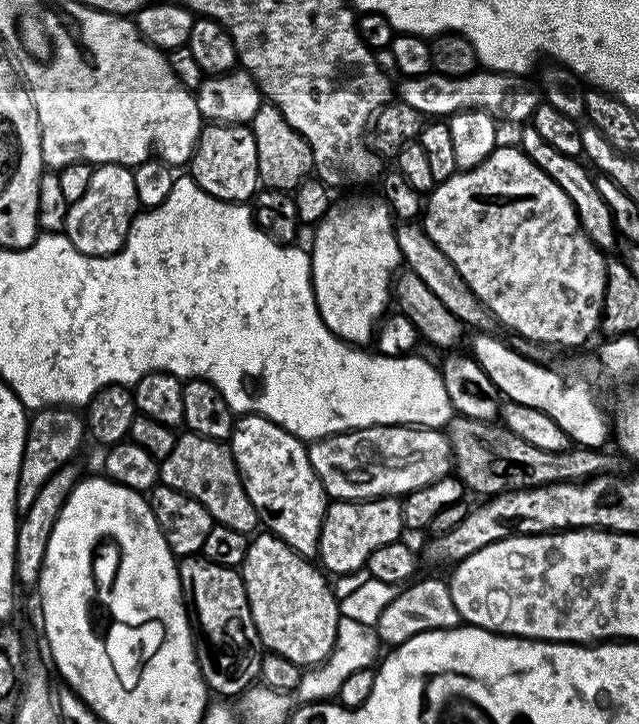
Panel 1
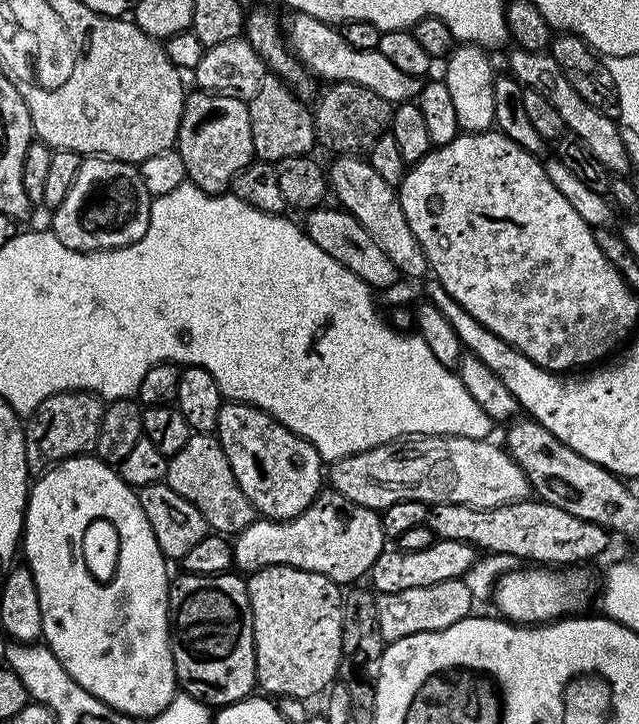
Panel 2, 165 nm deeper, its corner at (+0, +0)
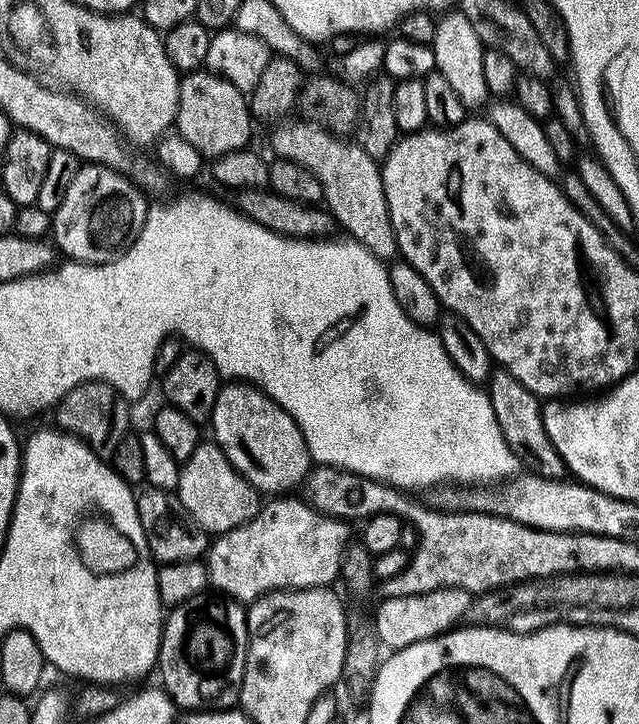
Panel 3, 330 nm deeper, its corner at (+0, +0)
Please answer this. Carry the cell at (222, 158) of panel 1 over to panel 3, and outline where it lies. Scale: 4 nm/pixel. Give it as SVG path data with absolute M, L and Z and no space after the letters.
M207 70L189 72L179 77L180 89L176 103L175 131L205 158L230 154L230 150L249 147L254 117L248 106L248 96L230 86L226 78Z

